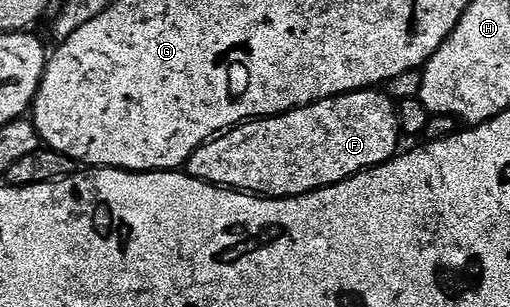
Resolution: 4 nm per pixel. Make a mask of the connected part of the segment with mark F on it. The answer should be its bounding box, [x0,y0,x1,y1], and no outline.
[184,88,399,198]

